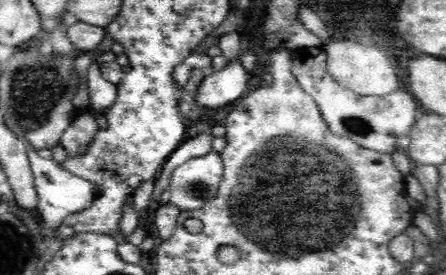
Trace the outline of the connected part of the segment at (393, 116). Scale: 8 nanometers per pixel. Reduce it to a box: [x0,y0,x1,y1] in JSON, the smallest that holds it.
[292,47,420,155]

